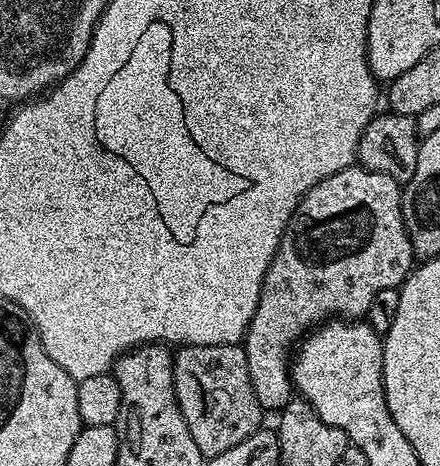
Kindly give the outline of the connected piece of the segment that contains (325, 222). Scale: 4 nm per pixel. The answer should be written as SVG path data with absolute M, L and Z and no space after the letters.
M351 167L340 171L336 175L328 175L328 179L324 179L312 186L304 194L302 201L296 207L296 211L288 219L286 230L280 239L280 247L274 256L274 262L268 267L268 271L264 275L258 306L252 315L244 338L246 366L248 367L248 375L252 379L252 391L256 393L256 399L261 403L263 410L270 411L270 409L274 409L273 411L280 411L292 400L292 350L311 330L321 326L327 319L365 318L372 299L376 299L376 295L385 289L398 289L402 282L410 276L415 265L414 248L408 239L408 231L404 227L404 219L402 218L402 185L392 179L392 175L380 175L380 171L368 171L361 167Z

